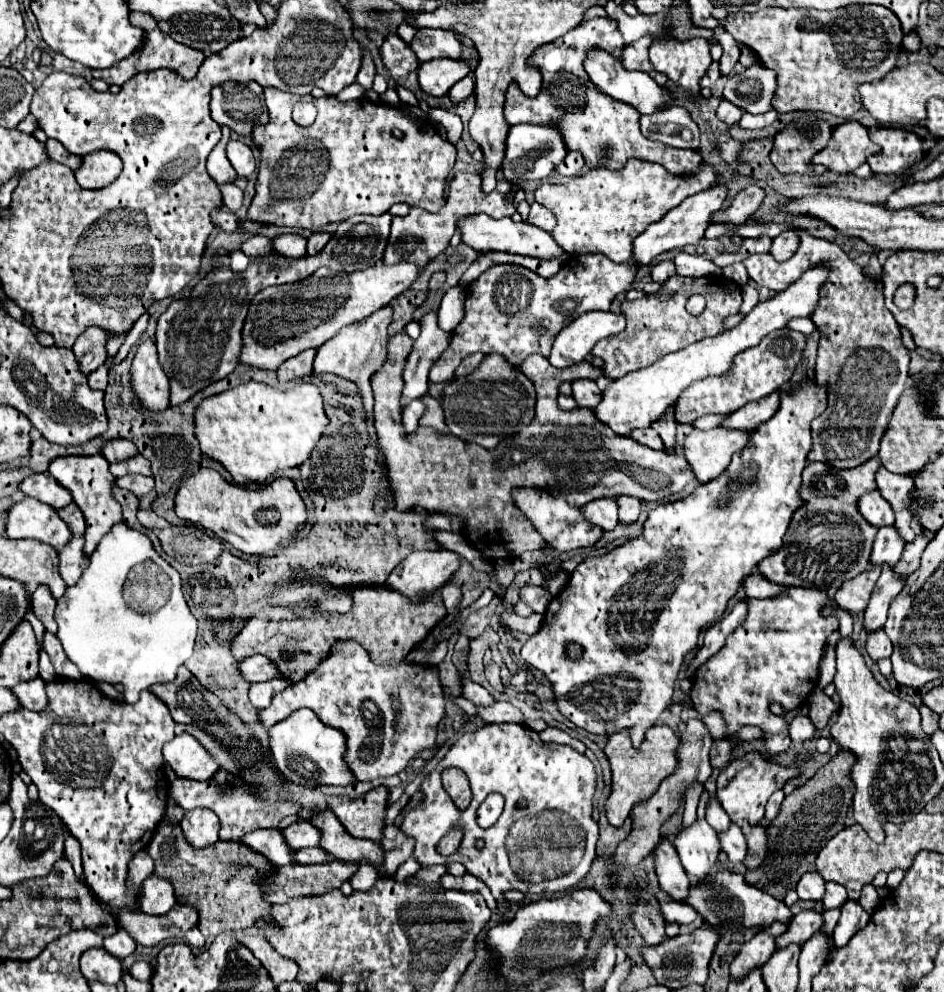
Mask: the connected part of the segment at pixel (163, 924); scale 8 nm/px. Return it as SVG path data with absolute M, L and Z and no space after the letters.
M177 904L167 916L147 916L143 912L121 912L119 924L141 946L157 946L163 940L179 938L195 928L199 914L187 904Z

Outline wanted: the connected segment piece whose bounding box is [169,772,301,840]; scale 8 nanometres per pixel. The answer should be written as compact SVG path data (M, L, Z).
M217 772L207 782L177 778L169 786L169 796L175 798L175 802L183 810L195 810L195 808L213 810L219 816L219 822L221 822L221 840L239 840L247 832L253 832L257 828L275 828L281 822L281 818L285 818L289 814L297 814L301 810L301 804L295 804L295 802L275 802L275 804L263 802L257 796L249 794L245 786L237 788L231 782L231 776L225 774L225 772Z

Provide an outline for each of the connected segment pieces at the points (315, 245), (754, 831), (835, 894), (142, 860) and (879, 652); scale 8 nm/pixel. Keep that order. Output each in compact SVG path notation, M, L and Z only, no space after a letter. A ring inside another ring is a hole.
M315 232L315 234L311 234L309 236L309 244L307 244L307 254L309 256L319 254L325 248L325 244L329 242L329 238L331 238L329 232Z
M747 822L741 824L741 830L743 830L745 838L749 838L749 844L747 844L749 854L745 856L743 866L751 870L751 868L757 868L767 854L767 830L761 824L759 826L749 826Z
M827 882L827 890L823 896L823 904L825 908L841 908L847 900L847 892L843 890L843 886L835 884L835 882Z
M141 850L141 852L133 858L131 868L129 868L129 878L131 878L133 888L135 888L135 886L141 886L141 882L145 880L145 876L151 874L153 866L155 866L155 862L151 860L151 856L149 856L145 850Z
M883 630L871 632L867 636L867 654L871 656L871 660L879 662L881 658L889 658L891 652L893 652L893 644Z

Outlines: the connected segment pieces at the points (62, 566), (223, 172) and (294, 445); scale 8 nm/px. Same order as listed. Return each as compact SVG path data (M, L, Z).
M73 536L71 544L65 544L63 548L57 550L59 556L59 574L65 580L67 586L75 586L77 580L81 578L83 570L87 568L89 560L83 554L83 536Z
M223 128L223 138L219 140L219 144L213 148L213 152L207 158L207 170L211 174L211 178L217 184L225 184L225 182L233 182L237 178L237 172L231 168L231 162L225 156L225 146L230 141L231 130Z
M247 382L227 392L205 398L199 404L199 408L195 410L195 438L199 440L201 452L211 460L223 464L223 468L233 476L237 484L263 482L277 470L287 470L303 464L309 458L327 422L329 420L323 410L323 398L319 396L319 388L315 384L303 382L301 386L279 390L259 382Z

